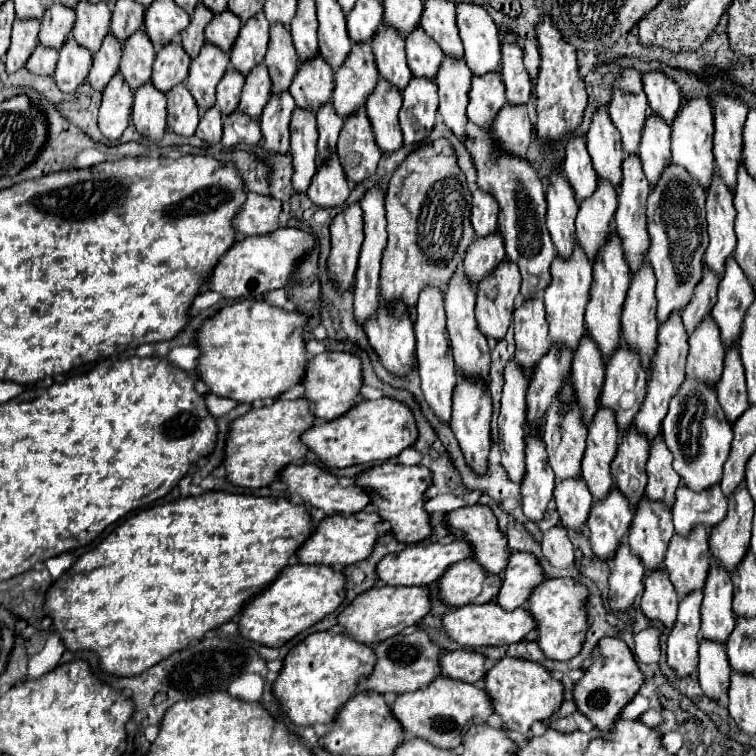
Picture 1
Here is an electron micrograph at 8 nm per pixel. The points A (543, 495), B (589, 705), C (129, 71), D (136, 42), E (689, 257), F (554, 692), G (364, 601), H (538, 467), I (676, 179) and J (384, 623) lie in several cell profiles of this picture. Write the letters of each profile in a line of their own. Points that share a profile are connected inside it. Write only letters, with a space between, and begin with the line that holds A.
A H
B
C D
E I
F
G J

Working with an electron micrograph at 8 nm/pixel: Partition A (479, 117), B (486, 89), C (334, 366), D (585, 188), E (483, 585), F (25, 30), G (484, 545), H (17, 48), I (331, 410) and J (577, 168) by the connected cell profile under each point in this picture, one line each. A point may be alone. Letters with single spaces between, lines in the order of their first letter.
A B
C I
D J
E
F H
G

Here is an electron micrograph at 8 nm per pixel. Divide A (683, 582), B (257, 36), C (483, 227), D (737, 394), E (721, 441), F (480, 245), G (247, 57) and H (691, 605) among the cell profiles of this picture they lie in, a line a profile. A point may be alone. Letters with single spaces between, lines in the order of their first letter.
A
B G
C
D
E
F
H

